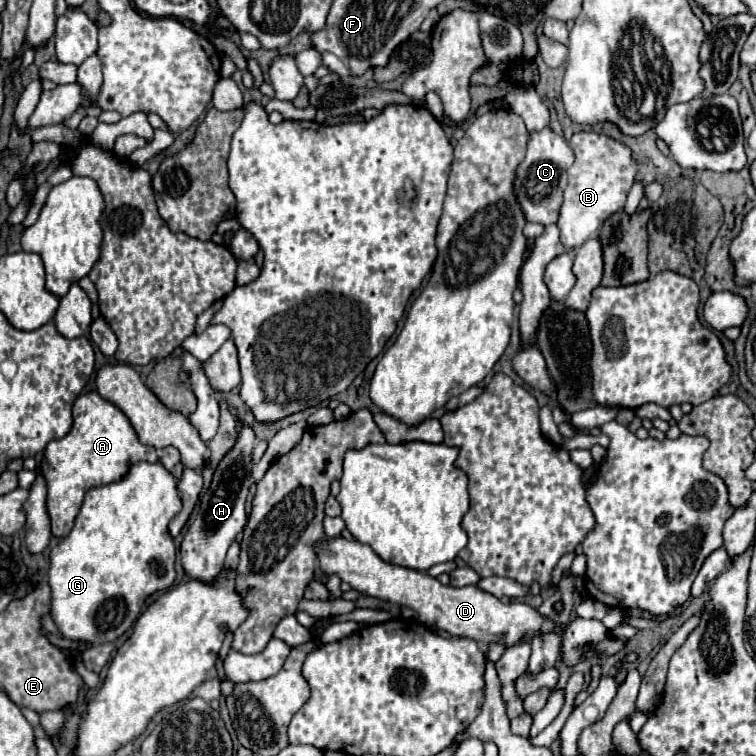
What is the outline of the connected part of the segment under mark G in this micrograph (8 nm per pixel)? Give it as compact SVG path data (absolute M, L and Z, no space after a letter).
M138 461L128 465L128 473L108 485L92 487L74 529L50 551L48 583L52 589L52 619L60 633L70 641L88 641L102 645L116 641L124 631L132 627L144 607L144 599L160 589L168 589L174 583L174 557L176 547L168 533L170 519L180 511L182 501L176 491L176 479L164 465Z

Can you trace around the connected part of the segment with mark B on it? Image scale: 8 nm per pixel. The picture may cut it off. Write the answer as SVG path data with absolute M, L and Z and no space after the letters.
M580 131L574 133L568 143L576 159L574 165L568 169L568 187L564 191L558 229L562 245L566 249L576 249L586 239L590 239L610 215L624 207L626 195L638 173L638 163L634 161L628 145L604 133Z

